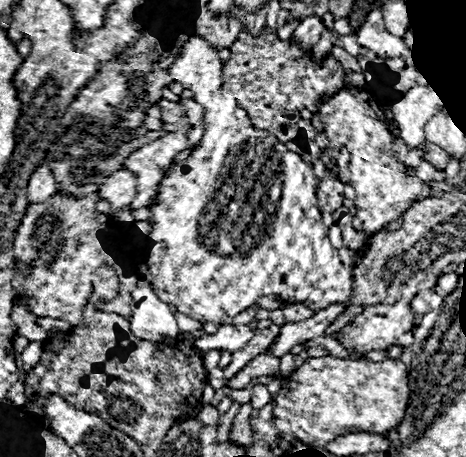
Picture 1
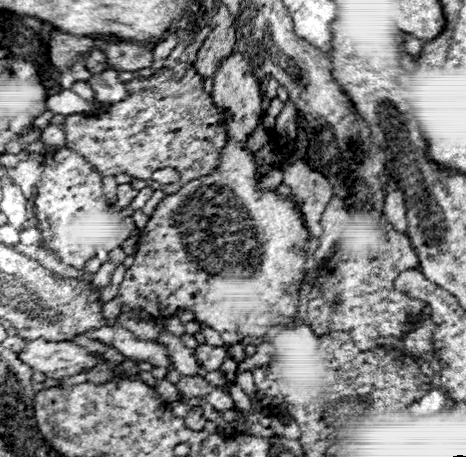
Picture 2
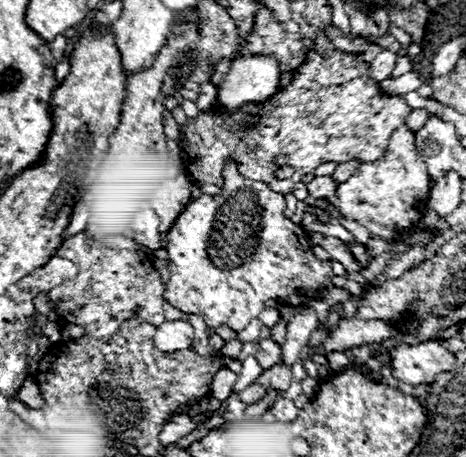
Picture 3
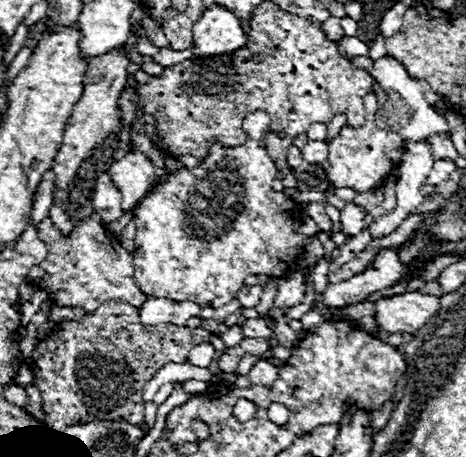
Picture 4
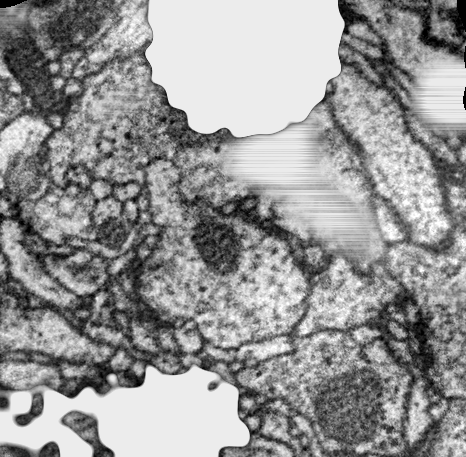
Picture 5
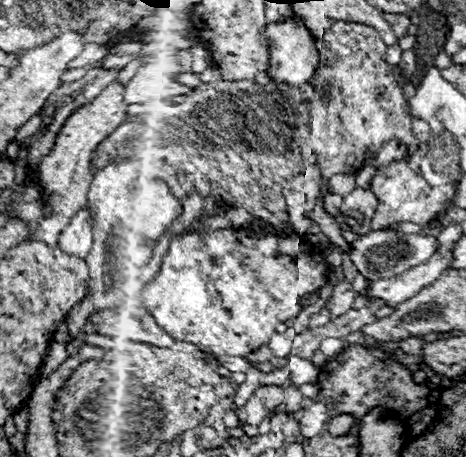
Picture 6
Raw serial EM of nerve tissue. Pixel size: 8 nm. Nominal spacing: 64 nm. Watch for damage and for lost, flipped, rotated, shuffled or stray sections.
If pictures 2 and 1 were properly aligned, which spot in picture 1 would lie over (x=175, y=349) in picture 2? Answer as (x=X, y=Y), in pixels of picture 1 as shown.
(x=278, y=330)

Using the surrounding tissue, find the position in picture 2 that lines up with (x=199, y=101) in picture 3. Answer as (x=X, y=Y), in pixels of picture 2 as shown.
(x=266, y=90)

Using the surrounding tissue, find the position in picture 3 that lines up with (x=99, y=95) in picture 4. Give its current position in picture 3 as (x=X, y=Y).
(x=135, y=124)

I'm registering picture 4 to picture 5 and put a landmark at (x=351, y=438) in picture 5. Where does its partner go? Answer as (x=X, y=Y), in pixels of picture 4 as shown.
(x=104, y=412)

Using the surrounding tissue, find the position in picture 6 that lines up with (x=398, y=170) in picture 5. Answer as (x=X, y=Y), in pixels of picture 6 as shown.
(x=68, y=180)

